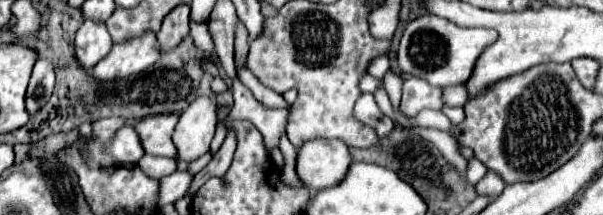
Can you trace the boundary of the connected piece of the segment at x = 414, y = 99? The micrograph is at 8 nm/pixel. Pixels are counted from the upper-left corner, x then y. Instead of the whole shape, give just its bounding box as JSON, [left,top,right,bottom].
[400,77,444,117]

